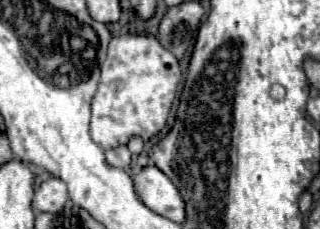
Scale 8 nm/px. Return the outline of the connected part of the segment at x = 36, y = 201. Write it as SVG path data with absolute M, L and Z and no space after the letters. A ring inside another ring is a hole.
M49 178L39 186L39 192L33 198L33 208L35 212L59 212L63 210L67 200L69 196L65 182L61 182L59 178Z

